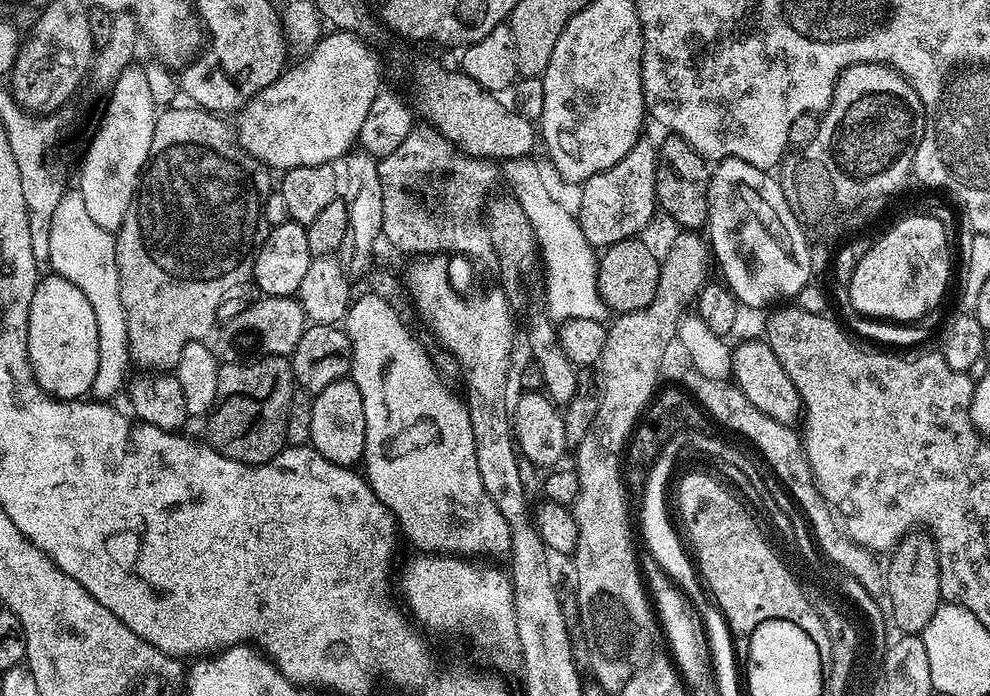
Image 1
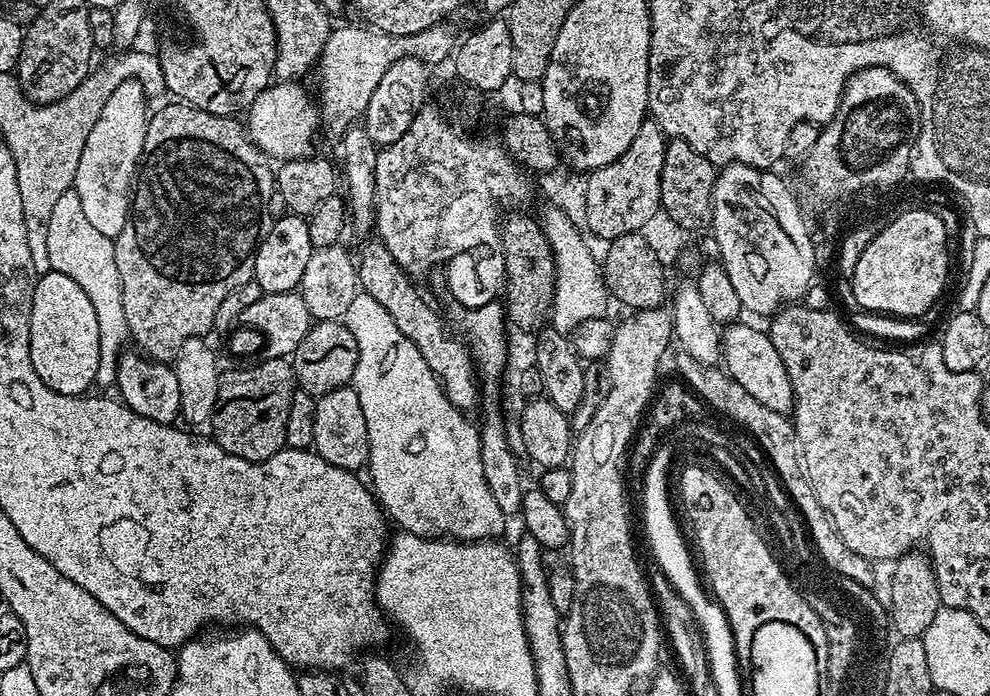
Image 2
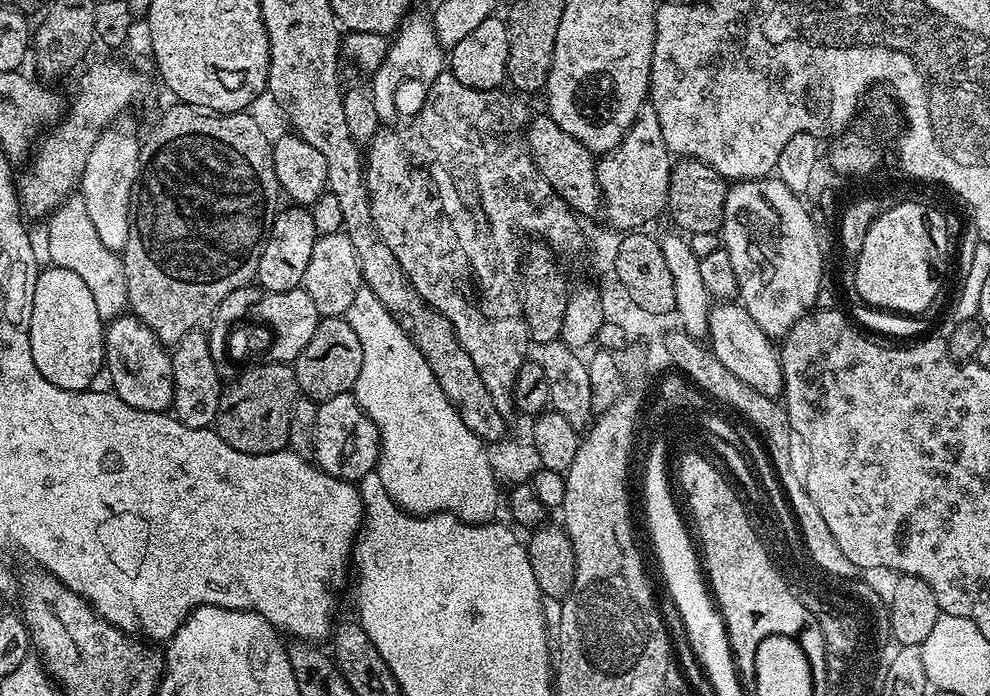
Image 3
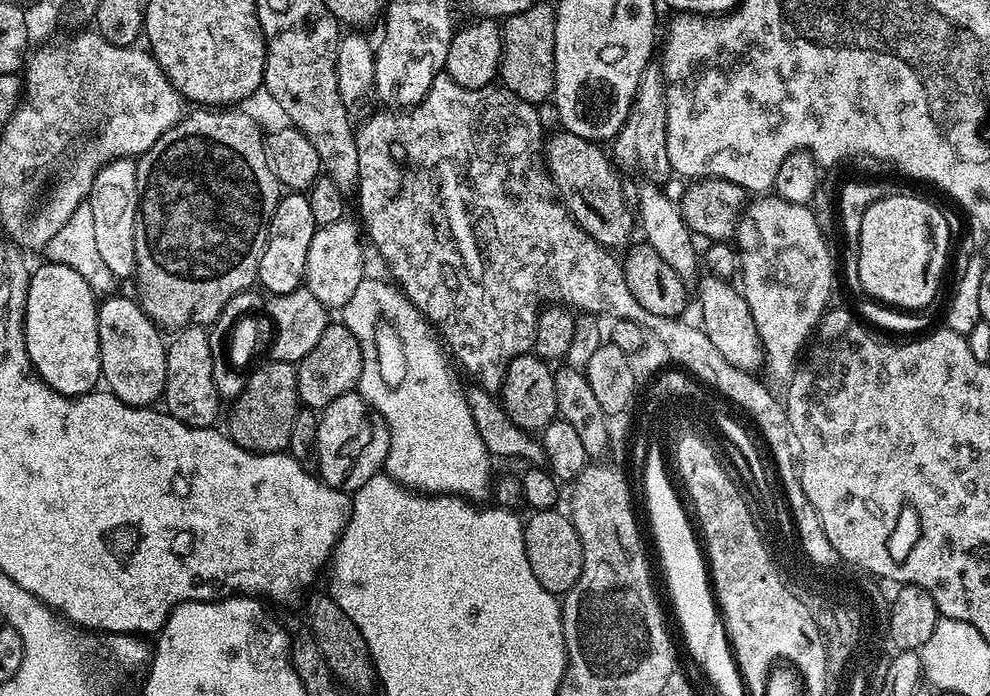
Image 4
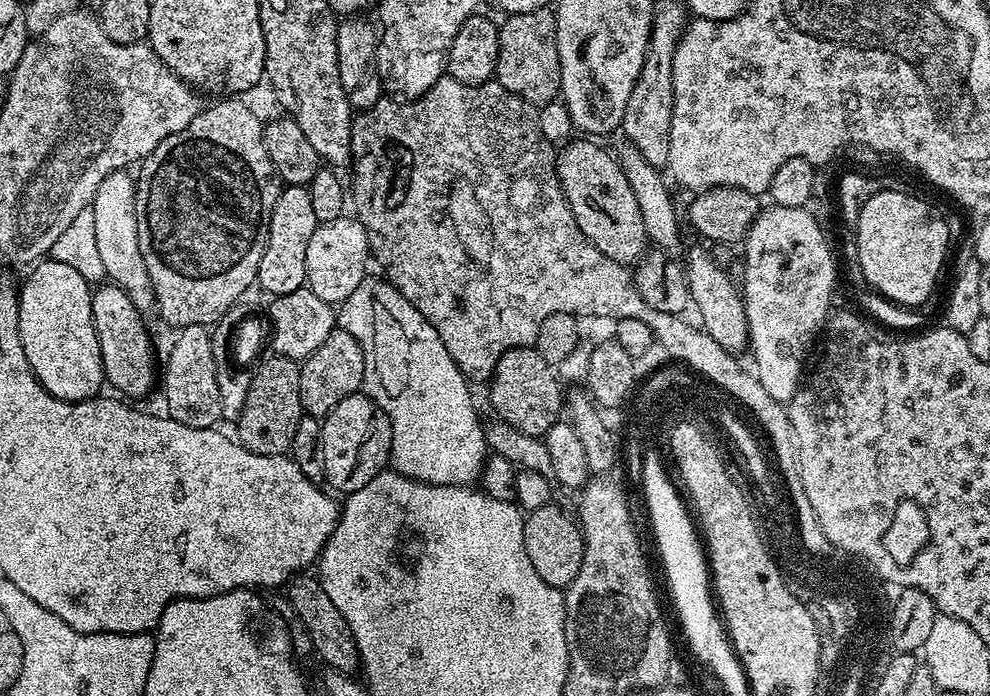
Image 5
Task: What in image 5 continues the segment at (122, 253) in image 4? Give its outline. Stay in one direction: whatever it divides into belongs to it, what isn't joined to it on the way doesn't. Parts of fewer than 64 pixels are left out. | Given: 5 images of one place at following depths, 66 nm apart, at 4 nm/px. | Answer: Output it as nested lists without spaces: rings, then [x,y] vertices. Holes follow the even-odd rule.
[[[124,170],[112,172],[106,178],[102,178],[102,184],[94,194],[90,207],[94,212],[94,239],[98,244],[99,257],[105,266],[105,277],[111,283],[117,284],[134,302],[134,306],[141,314],[153,311],[156,303],[156,295],[150,282],[150,274],[146,274],[146,266],[142,262],[142,250],[138,250],[138,214],[136,213],[136,180],[128,177]]]

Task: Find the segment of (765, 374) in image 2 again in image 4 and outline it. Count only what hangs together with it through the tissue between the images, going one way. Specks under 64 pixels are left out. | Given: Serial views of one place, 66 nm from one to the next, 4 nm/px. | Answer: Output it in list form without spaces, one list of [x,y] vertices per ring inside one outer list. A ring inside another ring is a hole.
[[[708,274],[699,281],[700,288],[700,320],[706,338],[714,342],[714,346],[722,353],[726,362],[738,366],[738,370],[756,374],[765,367],[764,347],[758,334],[758,326],[754,326],[754,314],[750,314],[750,306],[746,302],[743,291],[727,279],[716,279]]]

